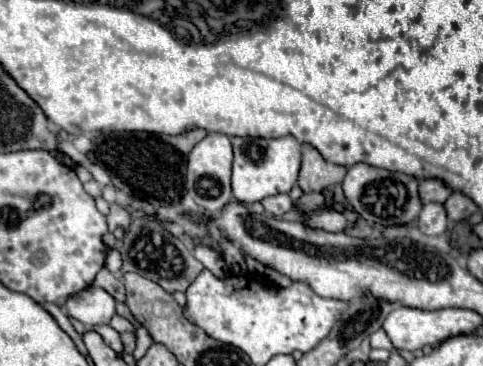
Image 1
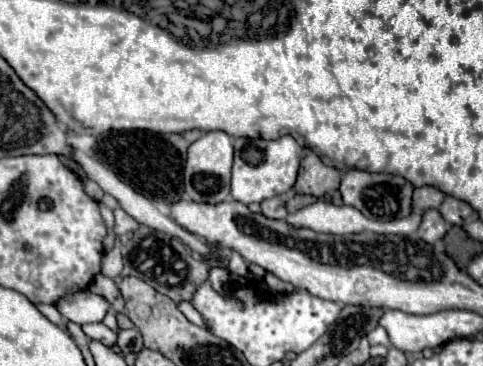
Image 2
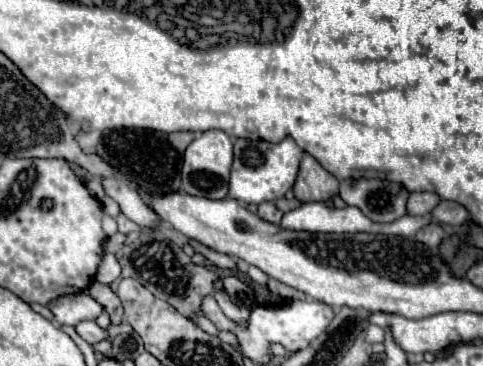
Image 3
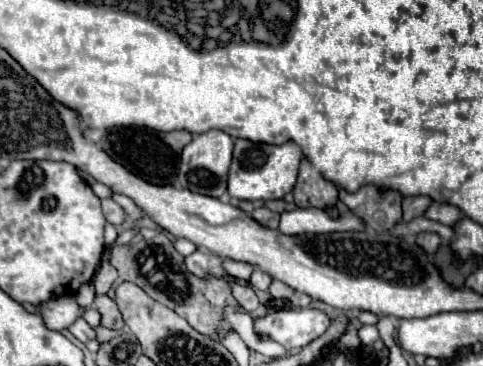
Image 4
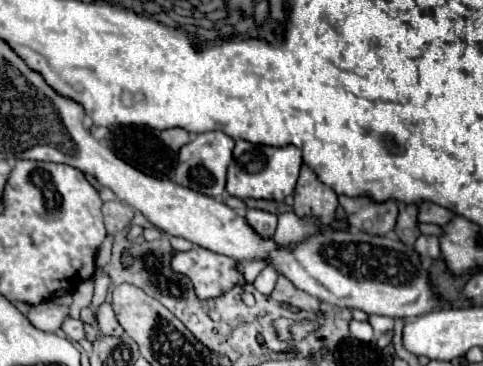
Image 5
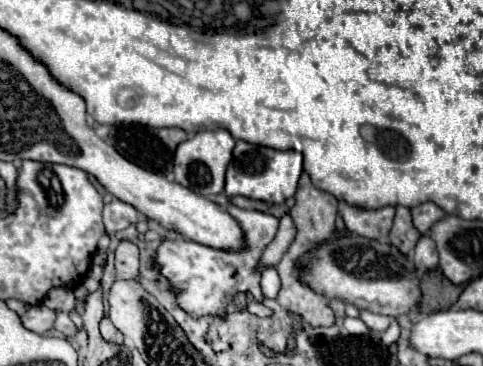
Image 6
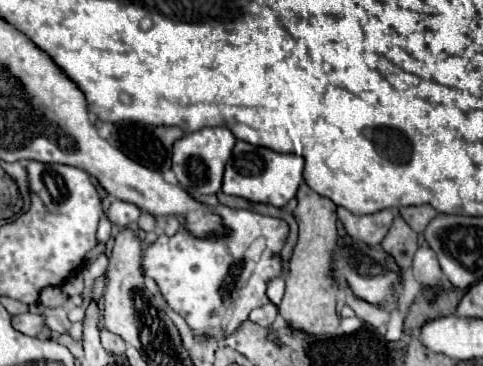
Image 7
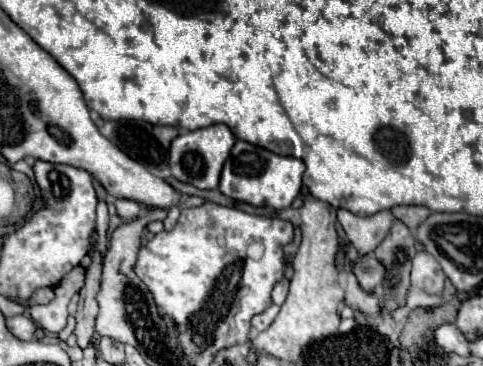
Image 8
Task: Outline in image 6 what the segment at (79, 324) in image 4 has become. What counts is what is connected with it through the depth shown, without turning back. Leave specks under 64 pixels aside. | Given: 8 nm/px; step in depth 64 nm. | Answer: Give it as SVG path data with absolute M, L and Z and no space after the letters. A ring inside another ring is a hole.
M56 316L54 320L54 330L62 336L74 336L76 334L76 326L70 320L70 316Z

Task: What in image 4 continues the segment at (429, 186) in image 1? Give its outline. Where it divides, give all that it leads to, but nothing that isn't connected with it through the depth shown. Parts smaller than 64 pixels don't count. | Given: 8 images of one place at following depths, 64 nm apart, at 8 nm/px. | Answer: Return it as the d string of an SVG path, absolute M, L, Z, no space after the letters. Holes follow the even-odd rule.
M410 196L402 200L402 222L410 222L412 218L418 218L424 214L432 200L428 196Z

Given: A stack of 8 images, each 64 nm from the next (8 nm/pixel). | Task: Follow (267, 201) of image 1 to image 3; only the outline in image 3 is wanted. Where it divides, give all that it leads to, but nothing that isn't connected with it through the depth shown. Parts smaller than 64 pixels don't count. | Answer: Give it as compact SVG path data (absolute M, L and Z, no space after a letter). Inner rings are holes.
M262 202L258 204L258 212L256 212L262 220L268 220L272 224L280 224L280 218L282 218L282 212L276 210L274 202Z

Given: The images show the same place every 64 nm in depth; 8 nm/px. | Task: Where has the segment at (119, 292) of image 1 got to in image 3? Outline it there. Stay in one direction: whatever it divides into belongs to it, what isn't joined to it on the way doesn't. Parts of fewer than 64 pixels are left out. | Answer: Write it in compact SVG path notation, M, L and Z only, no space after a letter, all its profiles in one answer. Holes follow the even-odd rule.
M92 282L92 286L90 286L90 296L108 312L112 324L122 324L122 322L124 322L122 304L120 304L118 296L116 296L108 286L102 286L102 284L98 284L98 282Z

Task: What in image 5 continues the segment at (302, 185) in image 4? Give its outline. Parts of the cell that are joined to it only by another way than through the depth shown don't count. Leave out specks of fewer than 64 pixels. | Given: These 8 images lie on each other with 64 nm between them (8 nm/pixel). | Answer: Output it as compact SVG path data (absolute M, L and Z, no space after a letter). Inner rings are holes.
M302 166L298 186L294 192L294 214L300 218L316 218L318 224L326 226L334 222L338 196L334 190L318 182L308 166Z

